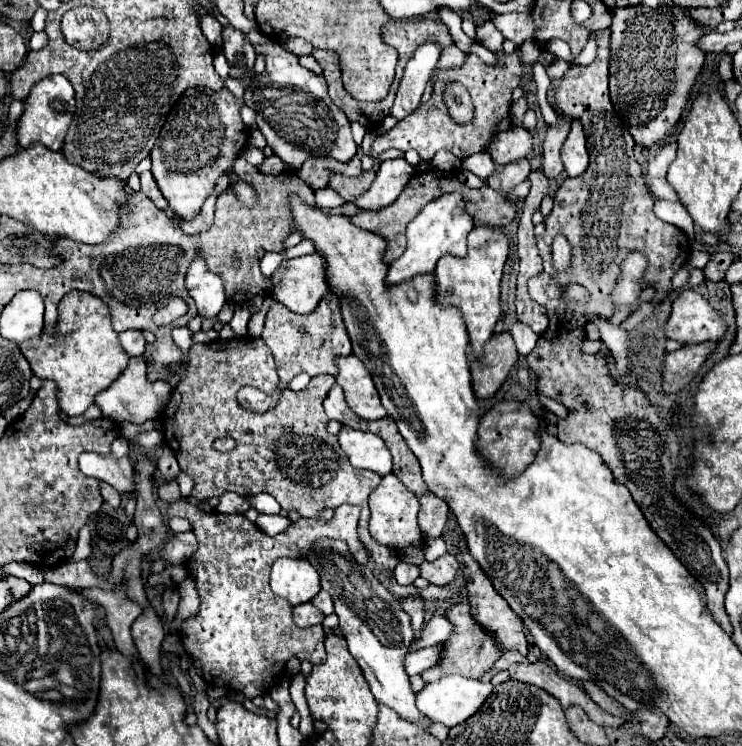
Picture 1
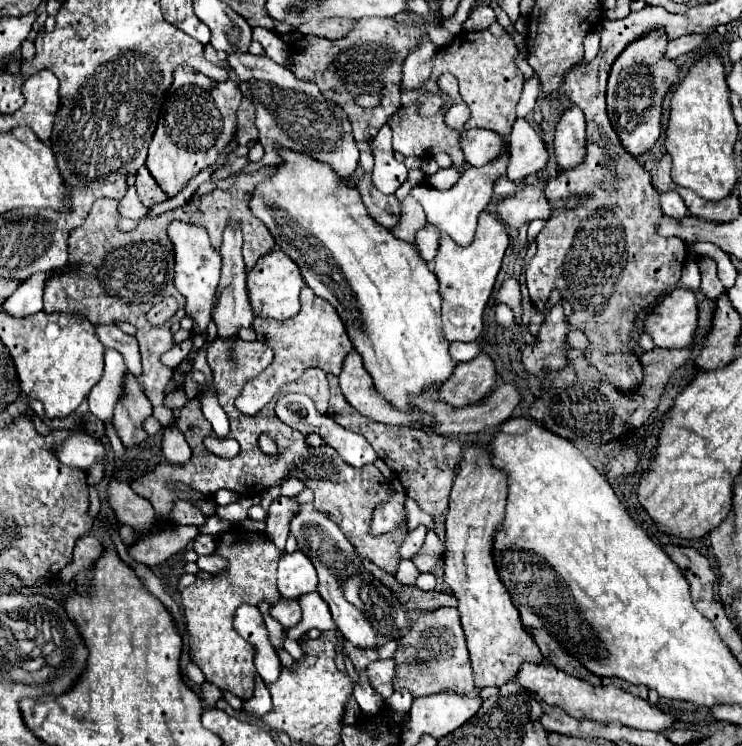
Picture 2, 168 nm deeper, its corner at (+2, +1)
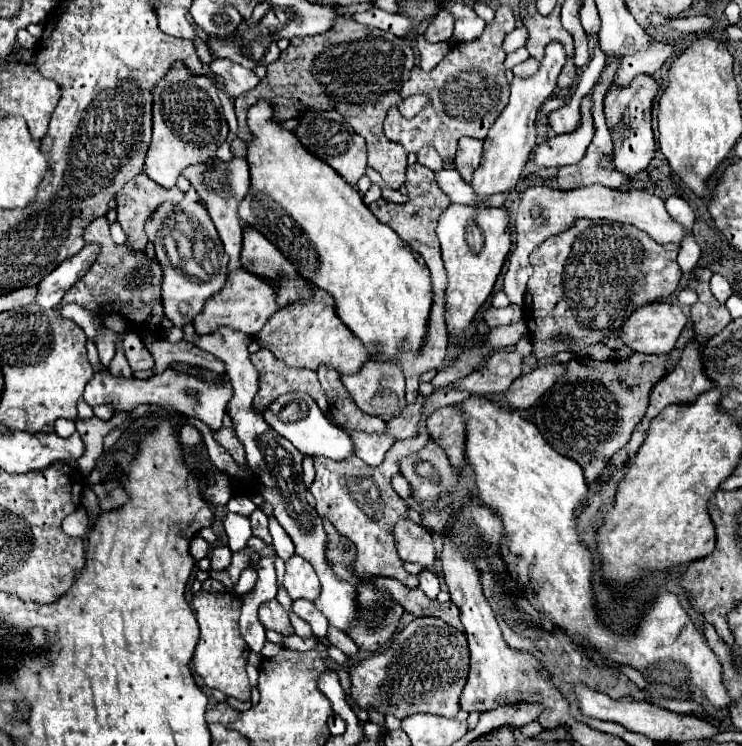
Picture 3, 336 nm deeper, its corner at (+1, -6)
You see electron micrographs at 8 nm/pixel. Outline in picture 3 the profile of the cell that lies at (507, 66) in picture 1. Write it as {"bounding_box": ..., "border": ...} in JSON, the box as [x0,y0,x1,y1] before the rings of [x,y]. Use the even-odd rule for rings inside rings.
{"bounding_box":[384,5,516,161],"border":[[[502,5],[496,11],[494,21],[486,25],[486,31],[478,39],[454,45],[452,51],[428,73],[422,71],[420,67],[414,67],[400,95],[410,97],[424,93],[430,97],[430,105],[424,107],[410,121],[402,119],[396,107],[392,107],[384,121],[386,137],[398,141],[408,153],[418,153],[424,145],[434,145],[444,161],[454,159],[460,137],[484,139],[488,129],[494,125],[494,119],[498,119],[498,115],[504,111],[508,103],[510,83],[506,81],[504,75],[506,53],[502,51],[502,41],[514,29],[514,23],[516,19],[510,5]],[[474,77],[478,79],[478,83]]]}

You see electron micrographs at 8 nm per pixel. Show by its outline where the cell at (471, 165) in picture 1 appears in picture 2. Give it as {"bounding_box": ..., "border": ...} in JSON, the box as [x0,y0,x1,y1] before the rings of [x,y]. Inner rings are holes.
{"bounding_box":[493,177,517,198],"border":[[[502,177],[495,181],[493,191],[499,198],[513,196],[513,194],[517,192],[517,184],[511,180],[507,180],[505,177]]]}

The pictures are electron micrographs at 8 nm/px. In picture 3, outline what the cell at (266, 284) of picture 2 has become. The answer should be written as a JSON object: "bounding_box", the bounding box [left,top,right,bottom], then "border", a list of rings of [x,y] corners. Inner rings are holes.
{"bounding_box":[192,269,278,335],"border":[[[236,269],[236,271],[228,273],[224,289],[206,301],[206,307],[202,309],[202,313],[198,313],[194,317],[192,325],[198,335],[216,331],[220,325],[226,325],[230,329],[236,329],[236,331],[242,331],[248,335],[256,335],[264,327],[266,319],[270,319],[276,311],[278,311],[278,305],[276,305],[274,287],[268,281],[262,281],[244,269]]]}

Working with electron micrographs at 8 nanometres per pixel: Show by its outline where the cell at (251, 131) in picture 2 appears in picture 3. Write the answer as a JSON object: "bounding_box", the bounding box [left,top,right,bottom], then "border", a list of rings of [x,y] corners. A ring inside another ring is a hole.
{"bounding_box":[234,19,414,189],"border":[[[336,19],[334,27],[330,27],[330,31],[326,31],[322,35],[292,39],[290,47],[286,51],[282,51],[280,57],[266,67],[268,73],[260,81],[260,85],[236,99],[234,107],[236,107],[236,117],[238,117],[238,137],[242,141],[248,141],[250,131],[248,131],[248,125],[246,125],[246,111],[258,99],[266,99],[266,101],[274,103],[274,117],[278,121],[296,119],[308,109],[316,109],[316,111],[336,109],[340,115],[344,115],[344,119],[352,125],[352,129],[366,139],[366,143],[368,143],[368,165],[382,175],[382,179],[388,183],[388,187],[400,189],[404,185],[406,165],[408,165],[406,149],[400,143],[386,139],[386,135],[382,131],[382,123],[384,123],[388,109],[392,105],[400,105],[400,101],[402,101],[400,89],[402,89],[402,83],[410,77],[412,67],[414,67],[414,49],[410,47],[410,43],[404,37],[396,37],[388,31],[360,25],[352,19]]]}

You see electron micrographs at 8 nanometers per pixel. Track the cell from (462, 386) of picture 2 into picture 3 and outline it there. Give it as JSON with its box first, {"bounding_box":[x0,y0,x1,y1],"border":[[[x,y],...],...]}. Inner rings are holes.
{"bounding_box":[426,407,466,475],"border":[[[442,407],[434,411],[428,421],[426,429],[430,439],[438,443],[446,451],[446,457],[450,463],[454,463],[454,471],[462,475],[466,461],[464,461],[464,439],[466,439],[466,429],[462,423],[462,413],[456,407]]]}

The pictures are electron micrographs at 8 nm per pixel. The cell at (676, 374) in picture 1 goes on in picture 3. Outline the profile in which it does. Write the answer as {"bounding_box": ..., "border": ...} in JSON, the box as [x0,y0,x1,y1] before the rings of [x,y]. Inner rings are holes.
{"bounding_box":[534,353,666,485],"border":[[[644,353],[606,361],[574,357],[566,367],[566,375],[540,397],[534,423],[554,451],[582,465],[584,479],[590,485],[608,459],[630,441],[634,427],[642,421],[652,387],[666,375],[666,357]]]}

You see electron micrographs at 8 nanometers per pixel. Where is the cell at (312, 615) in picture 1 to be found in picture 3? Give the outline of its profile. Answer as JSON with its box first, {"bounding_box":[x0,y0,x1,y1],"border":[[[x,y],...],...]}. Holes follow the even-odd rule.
{"bounding_box":[258,599,294,635],"border":[[[276,599],[262,603],[258,615],[260,615],[260,623],[266,629],[272,629],[272,631],[276,631],[280,635],[292,635],[294,633],[292,625],[290,625],[288,611]]]}

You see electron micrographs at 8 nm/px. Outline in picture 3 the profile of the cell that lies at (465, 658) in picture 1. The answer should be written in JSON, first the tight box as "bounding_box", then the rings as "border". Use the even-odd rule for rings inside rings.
{"bounding_box":[346,617,470,719],"border":[[[416,617],[394,637],[392,645],[386,651],[370,655],[348,667],[350,695],[346,695],[346,701],[350,707],[354,705],[362,709],[372,707],[384,715],[394,715],[398,719],[404,719],[414,713],[430,713],[430,715],[442,715],[442,717],[454,719],[456,713],[460,711],[460,695],[466,685],[468,659],[470,659],[468,641],[464,633],[450,627],[442,619]]]}

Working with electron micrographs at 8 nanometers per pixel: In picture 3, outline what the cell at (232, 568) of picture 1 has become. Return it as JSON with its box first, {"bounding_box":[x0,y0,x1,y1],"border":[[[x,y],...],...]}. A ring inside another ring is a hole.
{"bounding_box":[192,591,250,701],"border":[[[198,591],[192,597],[192,609],[200,623],[200,641],[198,641],[194,657],[192,657],[194,671],[202,677],[206,687],[218,689],[218,691],[226,693],[228,697],[236,697],[240,701],[248,701],[250,683],[248,683],[248,675],[246,675],[246,659],[250,655],[250,649],[238,631],[240,597],[232,595],[232,593]]]}

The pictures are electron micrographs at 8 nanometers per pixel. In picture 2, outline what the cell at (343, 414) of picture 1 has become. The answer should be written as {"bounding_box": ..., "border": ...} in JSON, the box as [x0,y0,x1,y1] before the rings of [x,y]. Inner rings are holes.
{"bounding_box":[327,374,461,516],"border":[[[329,374],[327,378],[329,378],[329,386],[331,386],[327,416],[333,418],[343,428],[363,434],[373,444],[379,458],[401,480],[407,496],[411,496],[423,512],[427,512],[431,516],[441,516],[449,504],[449,492],[453,486],[455,466],[457,466],[459,456],[461,456],[459,442],[455,438],[447,438],[447,436],[439,436],[439,434],[427,434],[427,432],[417,430],[417,428],[377,424],[377,422],[361,416],[357,410],[353,410],[343,400],[343,394],[339,390],[339,384],[337,384],[337,376]]]}

